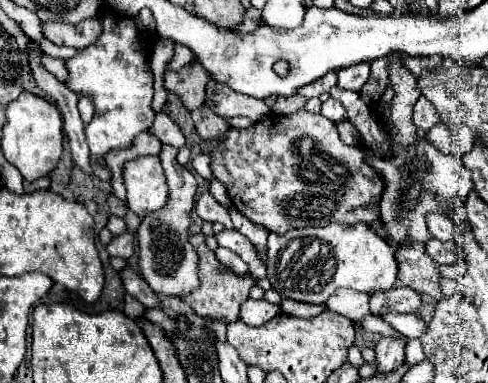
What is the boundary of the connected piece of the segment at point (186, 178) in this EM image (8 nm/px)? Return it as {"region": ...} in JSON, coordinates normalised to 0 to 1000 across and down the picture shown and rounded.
{"region":[[[332,381],[328,397],[328,423],[336,439],[340,480],[344,480],[344,527],[316,559],[299,564],[279,606],[283,616],[283,648],[287,648],[287,674],[283,674],[283,700],[299,742],[320,762],[336,773],[381,773],[393,757],[410,747],[406,731],[406,663],[385,632],[385,595],[393,585],[393,543],[398,543],[398,512],[402,512],[402,465],[373,439],[361,423],[361,386],[352,381]]]}

